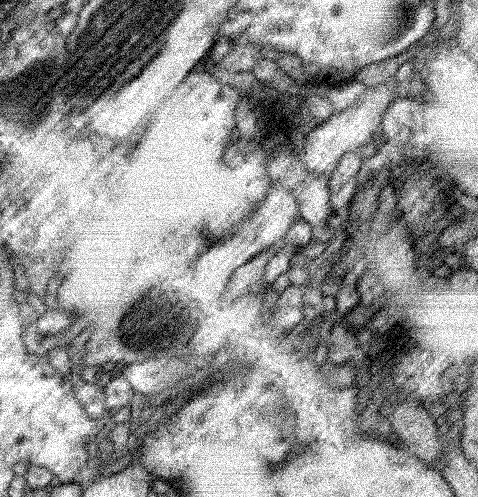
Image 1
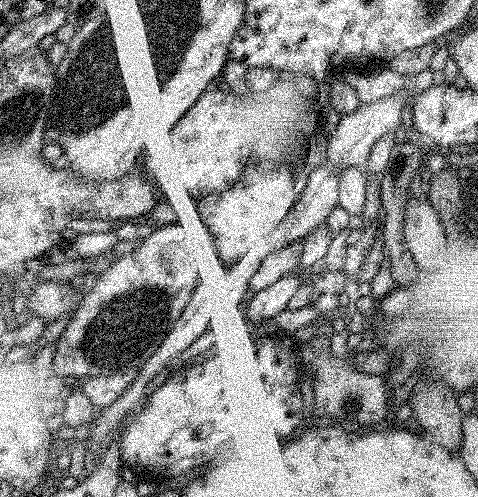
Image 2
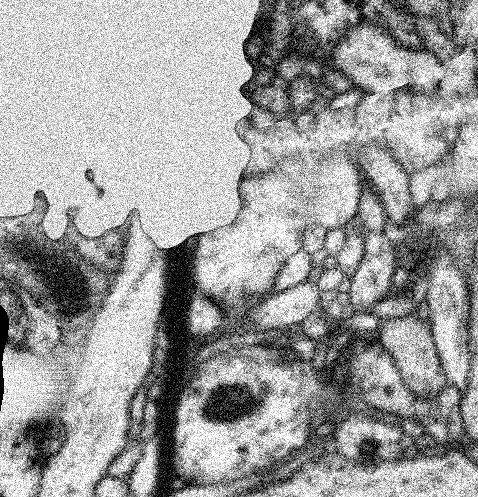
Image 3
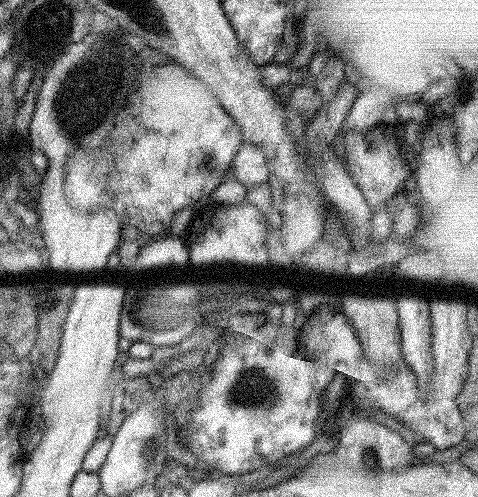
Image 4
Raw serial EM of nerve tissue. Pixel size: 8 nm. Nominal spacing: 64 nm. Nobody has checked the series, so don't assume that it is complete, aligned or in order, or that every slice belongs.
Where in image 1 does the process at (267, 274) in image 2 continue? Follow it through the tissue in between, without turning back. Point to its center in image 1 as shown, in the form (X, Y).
(248, 275)

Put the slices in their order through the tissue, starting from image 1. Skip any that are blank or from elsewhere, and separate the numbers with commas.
1, 2, 3, 4

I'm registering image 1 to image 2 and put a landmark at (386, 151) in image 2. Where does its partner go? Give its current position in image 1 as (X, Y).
(354, 163)

